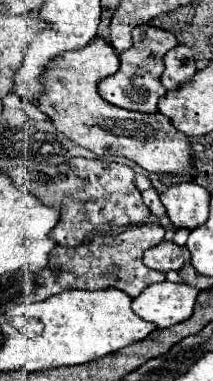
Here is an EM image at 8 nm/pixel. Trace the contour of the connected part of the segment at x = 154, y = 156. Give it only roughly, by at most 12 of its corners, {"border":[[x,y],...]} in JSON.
{"border":[[97,34],[55,56],[37,108],[79,146],[155,174],[189,174],[171,120],[117,108],[97,82],[119,70]]}

